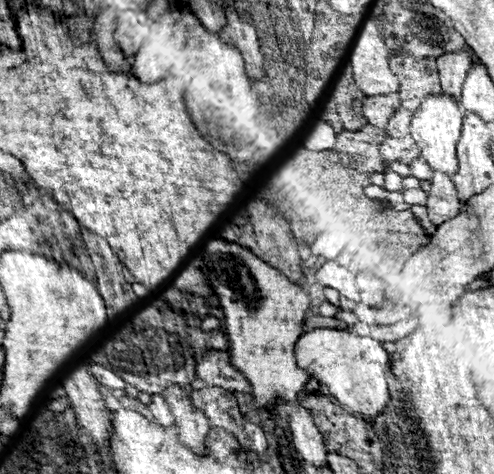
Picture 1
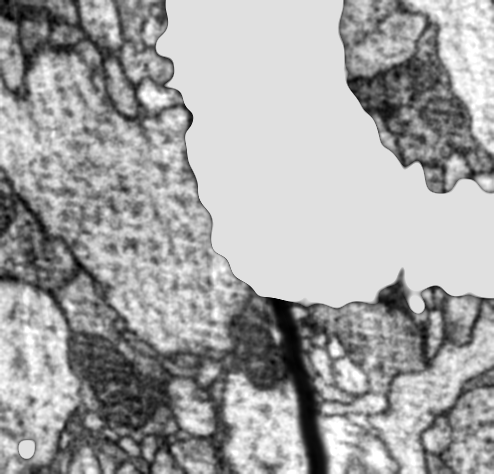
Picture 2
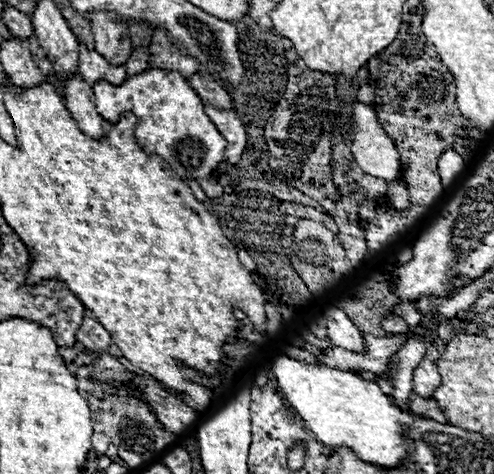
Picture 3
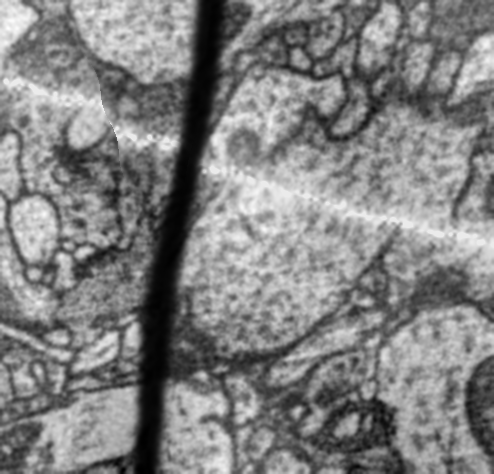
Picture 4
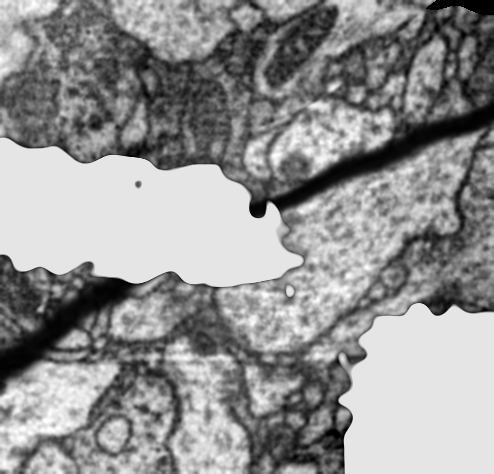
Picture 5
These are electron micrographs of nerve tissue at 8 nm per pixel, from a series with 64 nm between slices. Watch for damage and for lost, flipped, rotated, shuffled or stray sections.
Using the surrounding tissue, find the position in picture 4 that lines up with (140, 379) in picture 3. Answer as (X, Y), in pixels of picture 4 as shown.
(325, 330)

